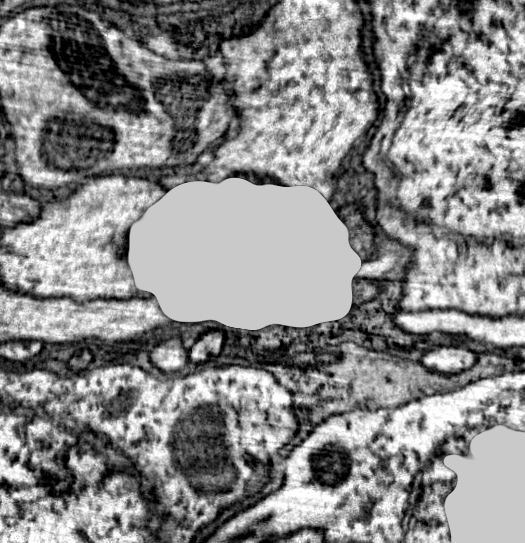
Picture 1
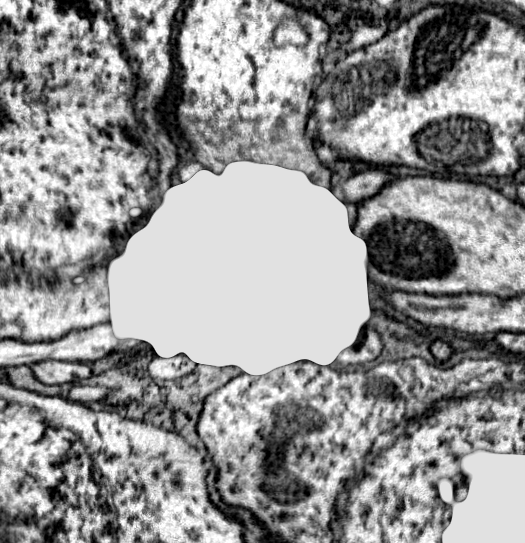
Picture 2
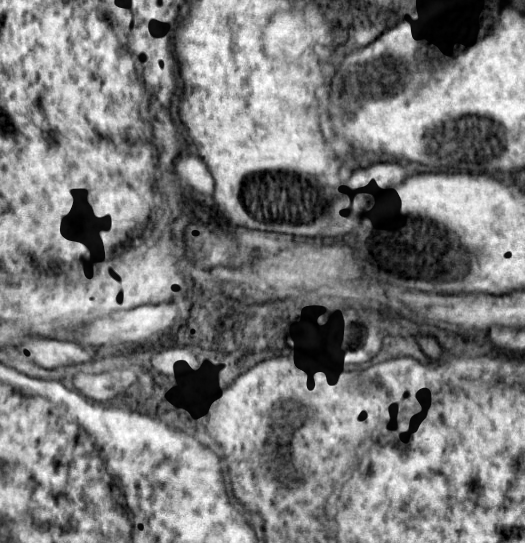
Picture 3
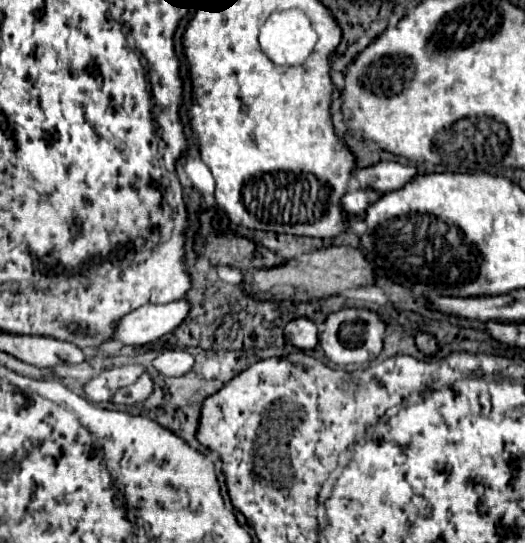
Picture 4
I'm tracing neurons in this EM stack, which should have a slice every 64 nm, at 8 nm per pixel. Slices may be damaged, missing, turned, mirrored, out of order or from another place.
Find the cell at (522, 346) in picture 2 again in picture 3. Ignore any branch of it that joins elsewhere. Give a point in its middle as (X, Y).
(517, 339)

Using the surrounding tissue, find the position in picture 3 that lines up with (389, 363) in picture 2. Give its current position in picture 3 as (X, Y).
(383, 364)

